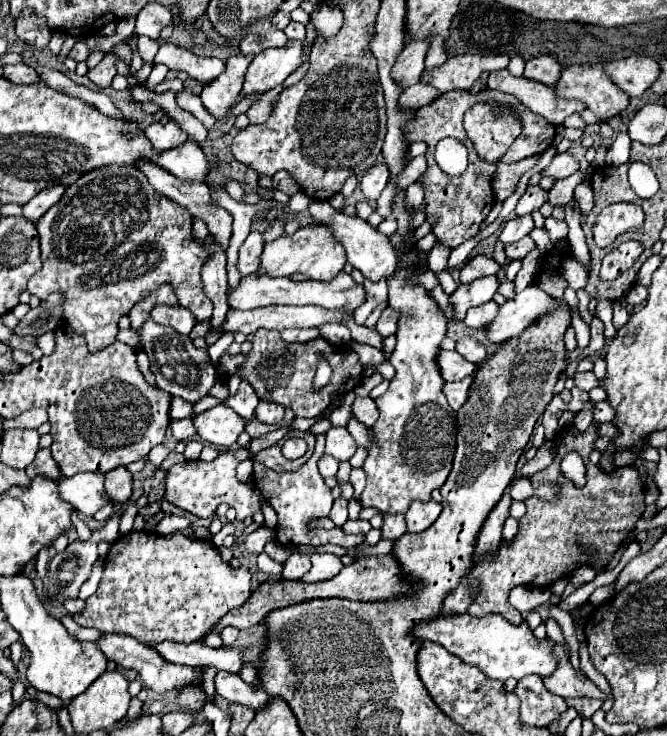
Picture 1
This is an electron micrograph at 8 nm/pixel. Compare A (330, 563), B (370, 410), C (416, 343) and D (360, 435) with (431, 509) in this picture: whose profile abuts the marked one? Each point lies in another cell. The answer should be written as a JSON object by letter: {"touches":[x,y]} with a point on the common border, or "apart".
{"A":"apart","B":"apart","C":{"touches":[414,501]},"D":"apart"}

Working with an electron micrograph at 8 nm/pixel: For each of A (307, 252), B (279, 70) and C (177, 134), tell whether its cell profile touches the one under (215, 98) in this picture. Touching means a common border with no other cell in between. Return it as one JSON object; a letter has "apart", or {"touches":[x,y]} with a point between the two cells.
{"A":"apart","B":{"touches":[244,78]},"C":"apart"}

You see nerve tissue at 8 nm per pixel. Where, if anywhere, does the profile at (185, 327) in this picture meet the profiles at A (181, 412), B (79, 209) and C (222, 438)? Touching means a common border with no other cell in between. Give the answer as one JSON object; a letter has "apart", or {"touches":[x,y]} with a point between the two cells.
{"A":"apart","B":{"touches":[189,311]},"C":"apart"}

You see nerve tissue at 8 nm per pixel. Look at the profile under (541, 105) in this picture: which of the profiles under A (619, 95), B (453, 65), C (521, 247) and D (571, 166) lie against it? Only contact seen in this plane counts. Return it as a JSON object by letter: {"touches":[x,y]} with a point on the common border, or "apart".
{"A":{"touches":[569,99]},"B":{"touches":[497,70]},"C":"apart","D":"apart"}

